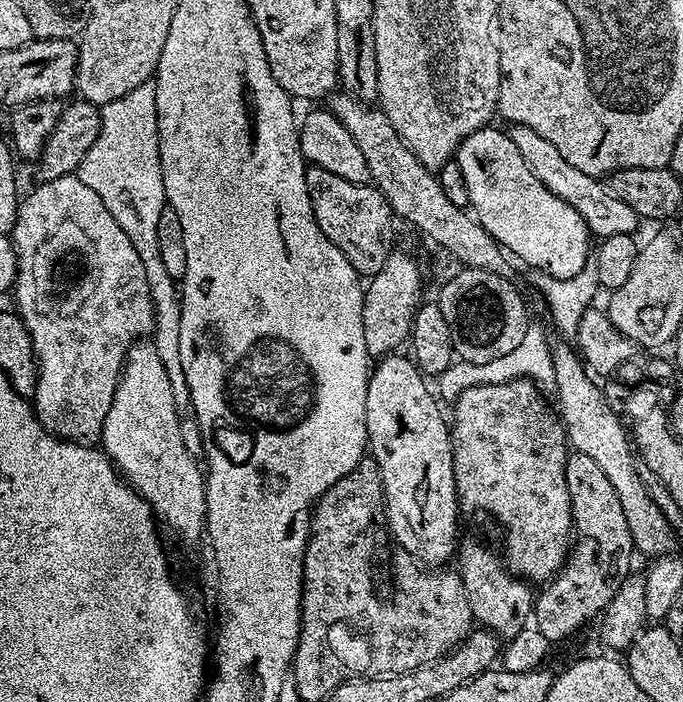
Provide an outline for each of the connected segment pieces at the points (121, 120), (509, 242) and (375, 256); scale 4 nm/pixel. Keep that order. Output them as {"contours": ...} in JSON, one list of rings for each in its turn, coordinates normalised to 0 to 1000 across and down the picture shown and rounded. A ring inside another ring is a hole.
{"contours":[[[[227,118],[201,123],[198,128],[190,128],[190,134],[179,134],[179,140],[167,140],[167,145],[146,154],[146,189],[138,208],[132,208],[126,225],[120,225],[114,249],[120,259],[126,259],[126,265],[132,265],[132,271],[138,271],[138,276],[143,276],[143,282],[149,282],[149,288],[155,288],[155,299],[167,305],[173,322],[179,322],[190,345],[196,345],[202,368],[208,368],[214,402],[220,407],[220,425],[228,443],[225,489],[231,510],[237,510],[243,521],[243,533],[249,533],[255,578],[261,578],[264,591],[266,630],[272,630],[272,641],[278,648],[297,651],[302,644],[302,623],[287,600],[281,568],[272,550],[272,533],[264,514],[264,417],[259,400],[243,390],[243,379],[231,362],[231,311],[237,311],[243,286],[234,235]]],[[[710,179],[694,191],[688,191],[668,212],[666,229],[676,236],[676,249],[682,254],[682,265],[688,269],[688,296],[697,313],[714,329],[754,369],[775,376],[786,389],[796,389],[814,397],[840,396],[864,375],[864,360],[870,348],[852,305],[835,293],[799,266],[786,254],[776,236],[764,231],[764,219],[758,219],[758,208],[747,202],[742,187]]],[[[461,236],[447,238],[445,252],[454,288],[460,293],[460,311],[471,333],[477,333],[477,339],[483,339],[483,345],[489,345],[489,350],[495,350],[495,356],[507,362],[512,379],[518,379],[529,395],[542,396],[553,385],[559,385],[565,368],[577,356],[577,306],[555,269],[543,261],[526,262],[507,254],[495,254],[495,248],[483,248],[483,242]]]]}

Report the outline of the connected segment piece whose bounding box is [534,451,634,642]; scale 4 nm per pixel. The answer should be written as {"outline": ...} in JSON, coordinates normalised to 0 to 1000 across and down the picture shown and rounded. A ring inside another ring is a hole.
{"outline":[[[836,645],[830,658],[830,691],[835,692],[840,768],[826,805],[782,849],[782,892],[807,915],[840,905],[867,882],[868,887],[927,813],[922,749],[917,749],[911,715],[905,715],[905,704],[886,672],[877,668],[876,658],[861,647]]]}

